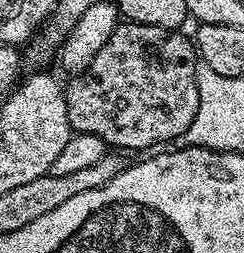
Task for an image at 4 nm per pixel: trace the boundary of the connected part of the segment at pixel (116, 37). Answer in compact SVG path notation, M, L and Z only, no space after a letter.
M118 24L91 65L64 86L70 130L99 135L117 151L152 150L160 141L181 139L199 110L199 58L194 42L183 34L163 27Z

